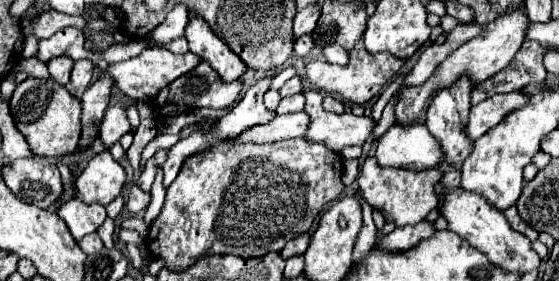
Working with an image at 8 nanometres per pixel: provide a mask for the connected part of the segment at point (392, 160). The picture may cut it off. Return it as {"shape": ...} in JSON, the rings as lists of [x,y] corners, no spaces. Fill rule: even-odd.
{"shape":[[[394,124],[378,138],[376,160],[380,166],[426,170],[442,160],[442,150],[424,124],[414,124],[410,128]]]}

